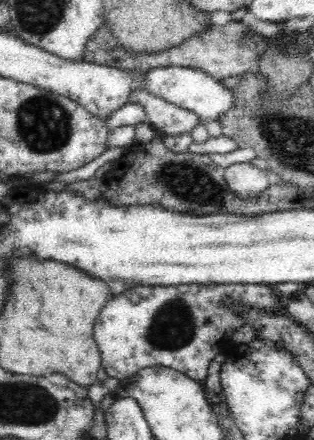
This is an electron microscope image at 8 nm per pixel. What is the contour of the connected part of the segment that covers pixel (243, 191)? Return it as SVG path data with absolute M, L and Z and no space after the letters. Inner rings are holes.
M251 163L233 164L224 172L230 190L242 198L260 196L270 186L266 173Z

